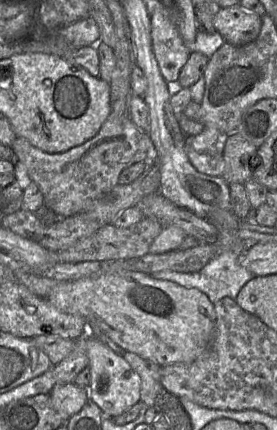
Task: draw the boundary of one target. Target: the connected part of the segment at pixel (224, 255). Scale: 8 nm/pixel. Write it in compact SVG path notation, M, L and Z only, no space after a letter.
M223 227L217 228L219 231L219 237L216 244L220 247L221 251L199 272L181 273L165 270L153 273L151 276L155 279L174 282L182 287L196 288L206 294L213 304L216 304L224 297L236 300L238 293L244 285L255 277L253 273L241 264L241 256L251 243L241 239L233 230Z

